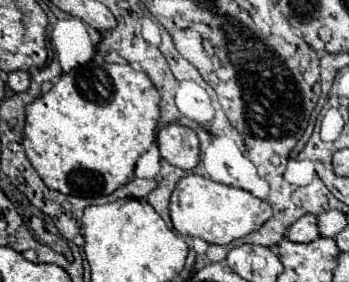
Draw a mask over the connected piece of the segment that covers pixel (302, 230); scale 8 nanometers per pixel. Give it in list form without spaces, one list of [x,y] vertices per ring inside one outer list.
[[[308,213],[308,215],[300,217],[294,225],[290,225],[286,237],[290,241],[294,241],[294,243],[310,243],[310,241],[318,239],[320,233],[318,233],[318,219],[316,219],[316,215]]]

